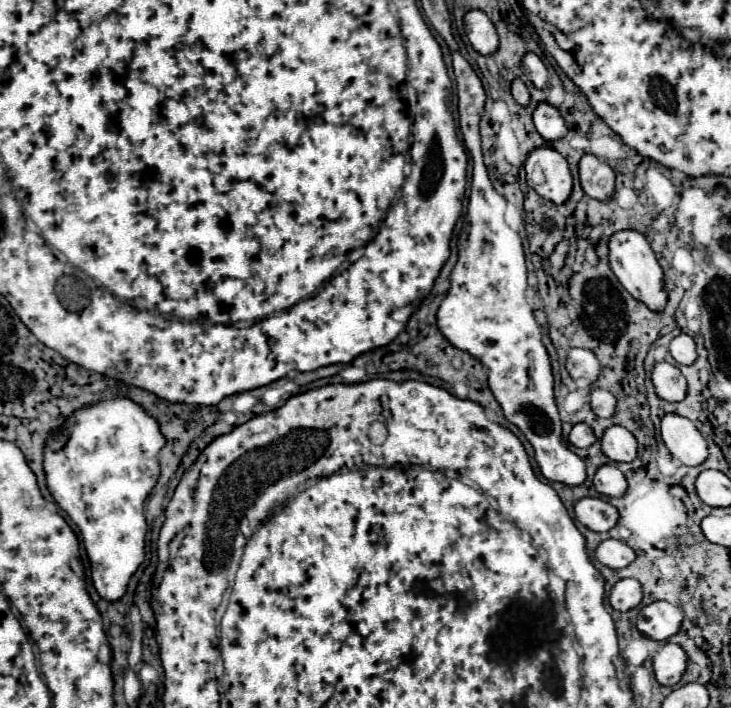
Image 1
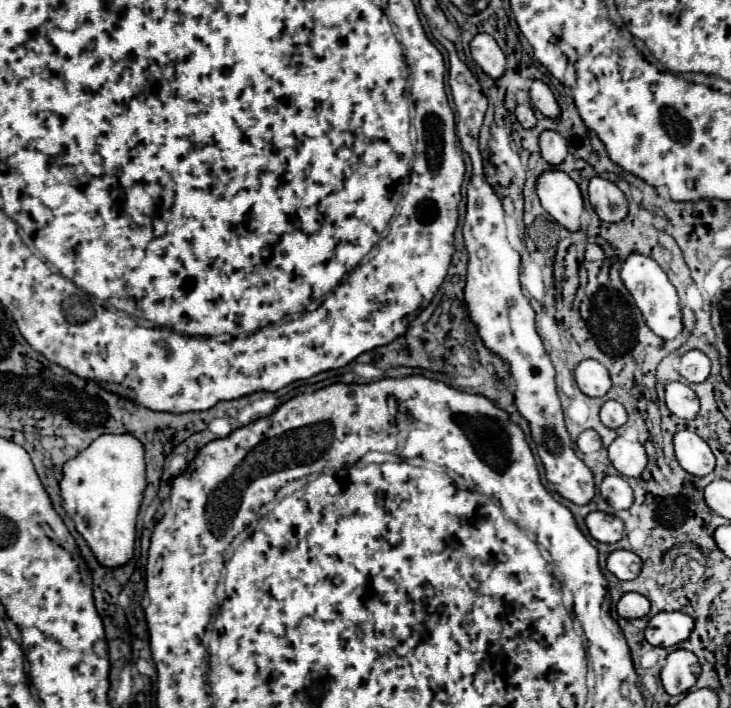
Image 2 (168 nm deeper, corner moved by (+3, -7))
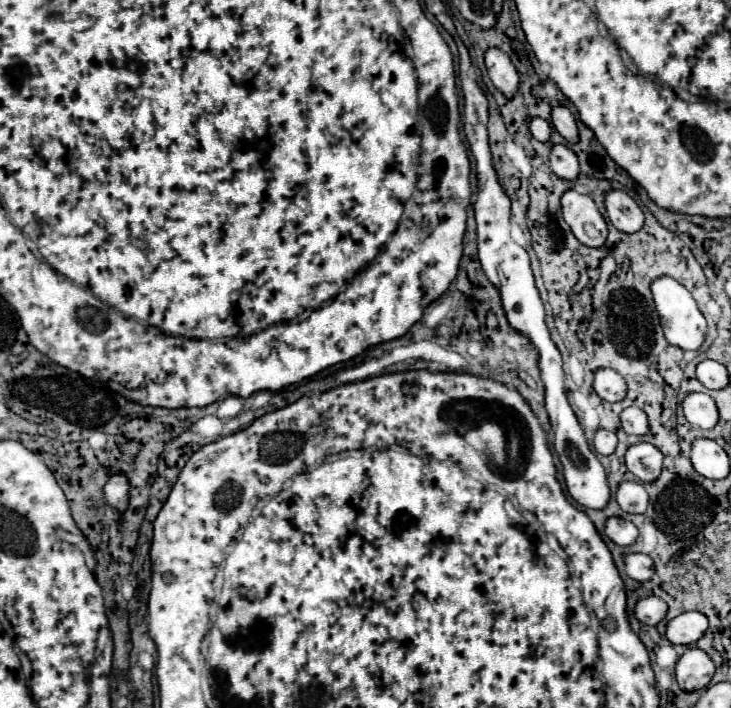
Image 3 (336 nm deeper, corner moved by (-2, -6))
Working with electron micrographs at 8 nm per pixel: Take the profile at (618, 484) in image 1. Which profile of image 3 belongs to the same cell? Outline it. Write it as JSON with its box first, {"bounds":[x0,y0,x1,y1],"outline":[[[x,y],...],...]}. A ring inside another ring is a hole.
{"bounds":[617,482,649,514],"outline":[[[623,482],[617,488],[617,502],[629,514],[643,514],[647,510],[649,496],[641,482]]]}

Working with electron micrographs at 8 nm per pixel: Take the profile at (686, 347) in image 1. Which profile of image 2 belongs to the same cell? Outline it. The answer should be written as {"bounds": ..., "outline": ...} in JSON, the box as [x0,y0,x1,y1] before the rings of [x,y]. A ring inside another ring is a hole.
{"bounds":[678,351,710,383],"outline":[[[688,351],[680,357],[678,373],[690,383],[700,383],[710,375],[710,359],[702,351]]]}

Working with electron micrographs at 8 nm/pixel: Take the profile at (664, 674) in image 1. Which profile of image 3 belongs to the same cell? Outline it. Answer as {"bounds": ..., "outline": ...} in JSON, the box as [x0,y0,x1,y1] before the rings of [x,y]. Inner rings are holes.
{"bounds":[677,648,715,692],"outline":[[[689,648],[677,662],[677,682],[685,692],[707,688],[715,674],[715,664],[707,652]]]}

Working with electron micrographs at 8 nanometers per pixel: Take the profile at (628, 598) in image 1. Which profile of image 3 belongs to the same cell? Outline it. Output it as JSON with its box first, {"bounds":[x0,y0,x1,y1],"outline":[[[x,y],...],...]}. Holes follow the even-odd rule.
{"bounds":[635,596,667,626],"outline":[[[647,596],[643,600],[637,602],[637,608],[635,608],[635,616],[637,620],[641,620],[643,624],[649,624],[649,626],[657,626],[665,614],[667,614],[667,604],[657,598],[657,596]]]}

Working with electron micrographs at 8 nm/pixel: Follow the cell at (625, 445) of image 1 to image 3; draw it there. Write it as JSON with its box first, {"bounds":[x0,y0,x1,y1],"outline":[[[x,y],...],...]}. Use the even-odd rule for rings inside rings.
{"bounds":[625,442,663,482],"outline":[[[639,442],[627,450],[625,464],[641,482],[655,482],[663,470],[663,454],[653,444]]]}

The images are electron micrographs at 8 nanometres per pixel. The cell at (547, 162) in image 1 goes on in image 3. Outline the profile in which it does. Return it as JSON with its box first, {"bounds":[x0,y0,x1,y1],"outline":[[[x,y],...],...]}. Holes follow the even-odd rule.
{"bounds":[561,190,607,248],"outline":[[[569,190],[561,198],[561,204],[563,218],[581,244],[589,248],[601,248],[607,242],[607,222],[587,194]]]}

